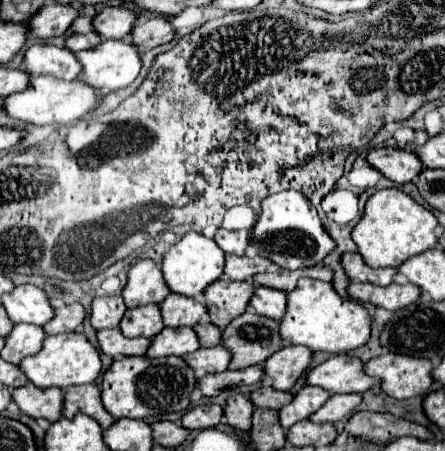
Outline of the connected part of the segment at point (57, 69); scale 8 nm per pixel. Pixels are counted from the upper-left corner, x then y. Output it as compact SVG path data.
M34 44L22 58L22 70L30 76L54 76L58 80L74 80L80 74L80 64L66 48L52 44Z

